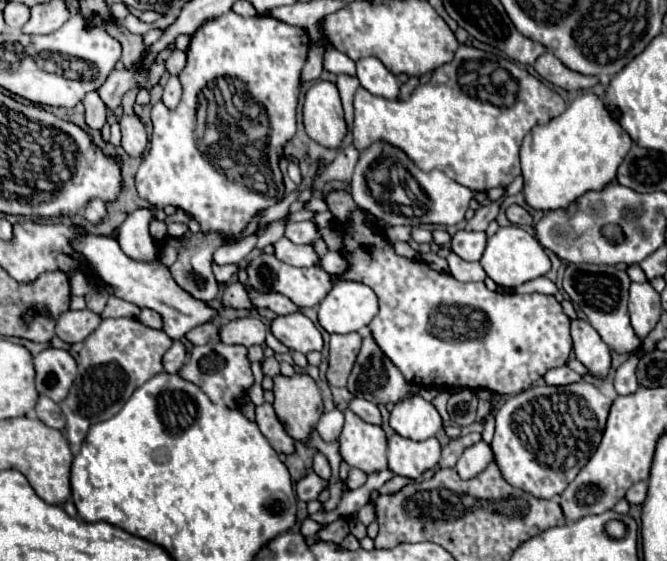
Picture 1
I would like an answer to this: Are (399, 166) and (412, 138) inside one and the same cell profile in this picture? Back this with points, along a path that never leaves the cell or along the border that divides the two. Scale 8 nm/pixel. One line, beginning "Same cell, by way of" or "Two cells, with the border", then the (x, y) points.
Two cells, with the border (360, 151), (366, 150), (373, 142), (381, 139), (403, 150), (421, 170), (425, 172), (436, 169), (442, 170), (453, 180)

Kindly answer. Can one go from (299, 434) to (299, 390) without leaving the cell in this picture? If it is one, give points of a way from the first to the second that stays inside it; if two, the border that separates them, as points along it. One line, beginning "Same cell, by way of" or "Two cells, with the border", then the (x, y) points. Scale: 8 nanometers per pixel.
Same cell, by way of (299, 412)

